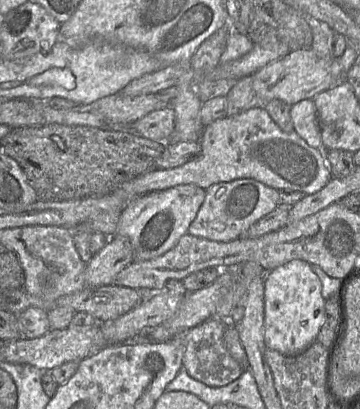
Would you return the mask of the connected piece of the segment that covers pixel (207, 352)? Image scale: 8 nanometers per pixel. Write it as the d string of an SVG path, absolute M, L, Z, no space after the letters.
M211 317L197 326L182 331L175 337L185 345L182 367L198 381L212 387L225 386L242 374L244 368L230 355L224 345L223 335L229 320Z

